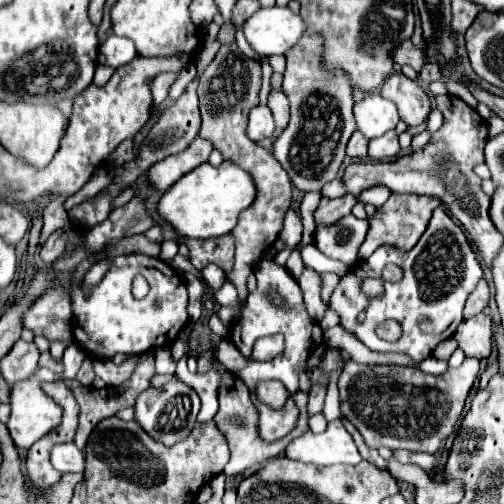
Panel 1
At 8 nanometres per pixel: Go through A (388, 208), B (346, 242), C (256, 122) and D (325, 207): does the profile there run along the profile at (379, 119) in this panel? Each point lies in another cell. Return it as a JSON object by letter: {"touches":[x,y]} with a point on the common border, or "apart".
{"A":"apart","B":"apart","C":"apart","D":"apart"}

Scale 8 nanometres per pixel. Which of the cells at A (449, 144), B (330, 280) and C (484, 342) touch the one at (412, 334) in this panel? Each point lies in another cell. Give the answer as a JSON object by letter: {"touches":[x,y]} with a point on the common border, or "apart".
{"A":{"touches":[464,231]},"B":{"touches":[333,290]},"C":{"touches":[457,327]}}

